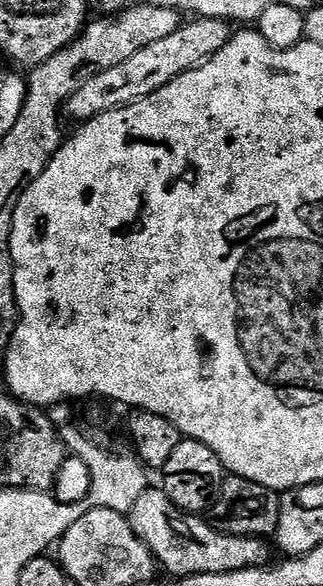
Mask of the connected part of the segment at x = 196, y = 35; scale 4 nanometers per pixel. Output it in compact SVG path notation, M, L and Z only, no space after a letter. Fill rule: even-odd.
M199 18L182 21L181 25L171 32L171 36L163 36L163 40L155 40L155 44L147 44L147 48L135 52L135 56L130 56L128 60L122 60L112 68L98 70L95 76L91 76L81 87L65 101L63 110L66 115L74 118L74 123L90 122L95 116L103 112L118 110L124 106L135 104L151 92L159 92L175 76L183 76L191 68L201 66L219 48L223 48L235 33L234 27L230 23L218 18Z

